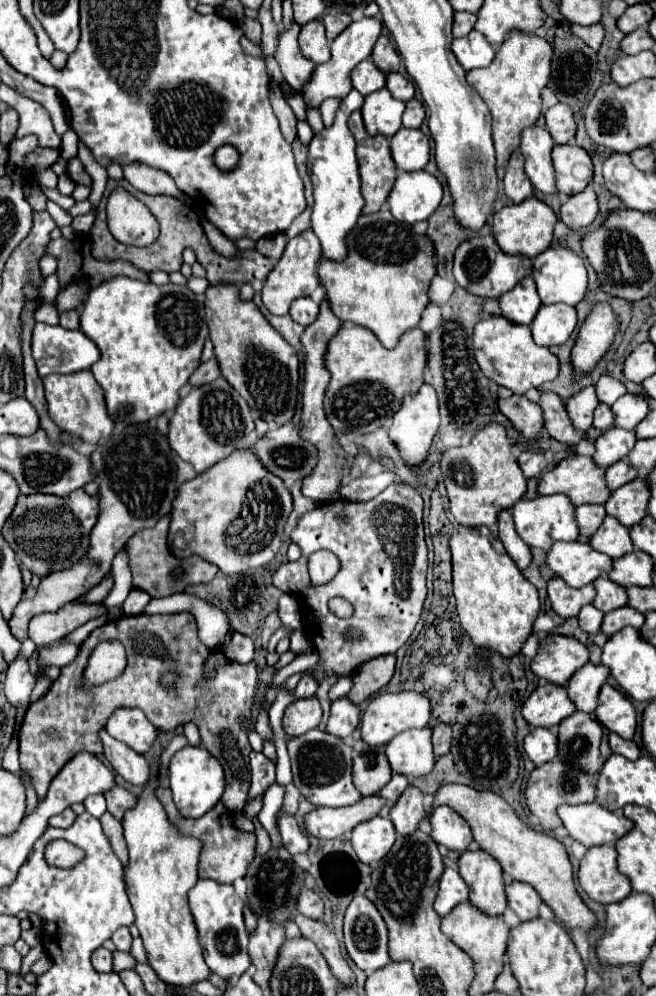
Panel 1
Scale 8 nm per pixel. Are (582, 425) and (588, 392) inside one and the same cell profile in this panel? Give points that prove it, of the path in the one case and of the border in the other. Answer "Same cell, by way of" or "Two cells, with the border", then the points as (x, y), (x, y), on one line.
Same cell, by way of (579, 418)

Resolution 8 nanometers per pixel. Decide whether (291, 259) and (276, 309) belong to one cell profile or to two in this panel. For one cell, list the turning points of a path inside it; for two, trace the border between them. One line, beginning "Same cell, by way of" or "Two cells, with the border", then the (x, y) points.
Same cell, by way of (289, 284)

